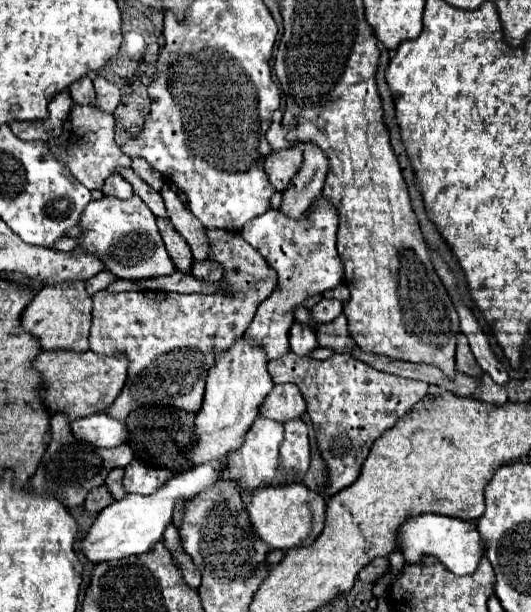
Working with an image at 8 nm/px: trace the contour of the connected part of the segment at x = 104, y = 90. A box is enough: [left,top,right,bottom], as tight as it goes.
[94,77,120,113]

